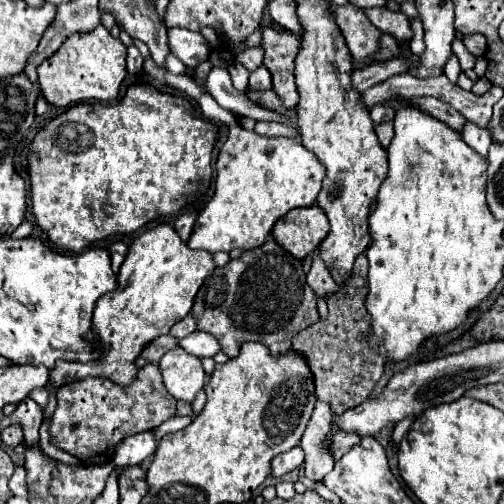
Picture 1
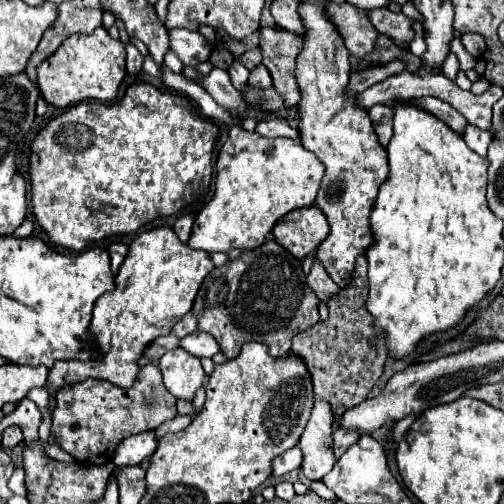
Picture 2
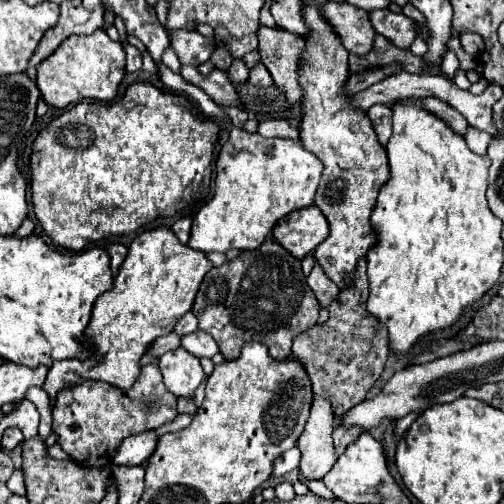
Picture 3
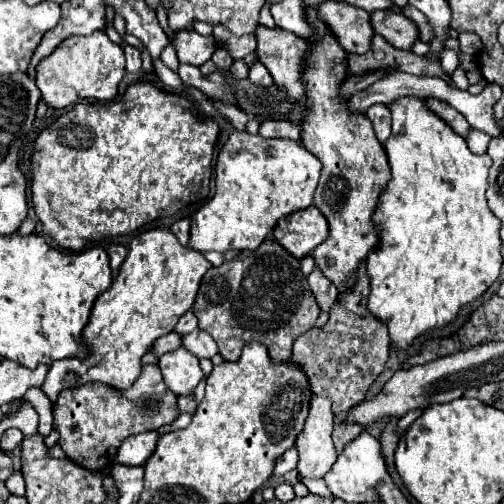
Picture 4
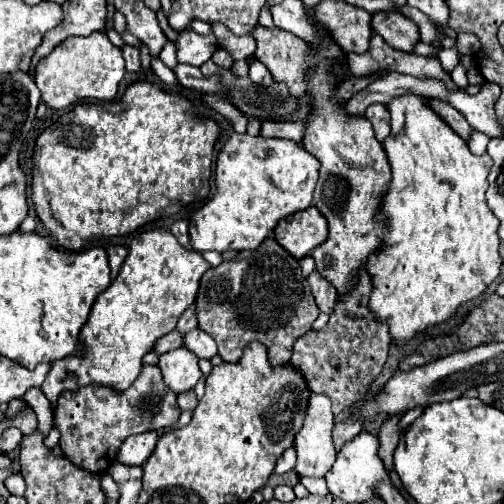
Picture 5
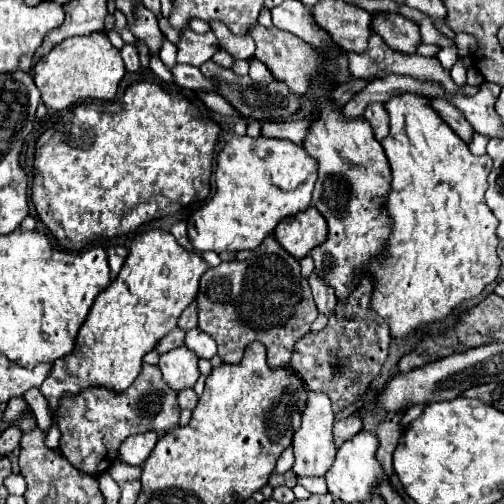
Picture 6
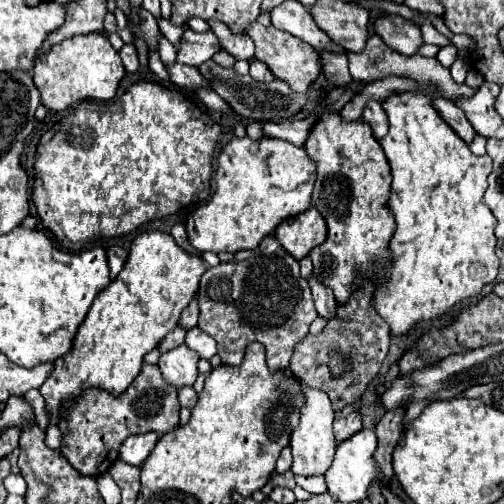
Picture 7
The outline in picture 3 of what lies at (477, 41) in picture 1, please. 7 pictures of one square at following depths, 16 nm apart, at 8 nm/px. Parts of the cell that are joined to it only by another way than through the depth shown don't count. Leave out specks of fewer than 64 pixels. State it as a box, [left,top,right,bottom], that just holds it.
[460,33,485,56]

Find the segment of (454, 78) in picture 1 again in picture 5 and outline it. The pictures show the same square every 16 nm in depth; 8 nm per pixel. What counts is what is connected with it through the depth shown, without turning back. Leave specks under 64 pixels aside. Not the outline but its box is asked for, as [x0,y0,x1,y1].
[440,48,458,74]

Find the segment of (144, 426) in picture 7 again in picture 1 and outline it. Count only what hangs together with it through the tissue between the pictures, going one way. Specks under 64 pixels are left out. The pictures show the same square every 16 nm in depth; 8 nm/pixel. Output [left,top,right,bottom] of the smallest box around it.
[50,364,176,464]

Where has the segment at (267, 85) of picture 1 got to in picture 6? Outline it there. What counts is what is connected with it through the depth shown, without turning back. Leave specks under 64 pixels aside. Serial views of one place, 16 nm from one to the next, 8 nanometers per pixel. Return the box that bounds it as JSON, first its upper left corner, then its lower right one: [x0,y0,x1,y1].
[250,60,274,84]

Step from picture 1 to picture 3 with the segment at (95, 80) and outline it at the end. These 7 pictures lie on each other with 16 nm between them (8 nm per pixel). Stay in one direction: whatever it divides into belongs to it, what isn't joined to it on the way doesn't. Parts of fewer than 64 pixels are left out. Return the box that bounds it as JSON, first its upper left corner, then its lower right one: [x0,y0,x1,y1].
[36,28,126,108]

